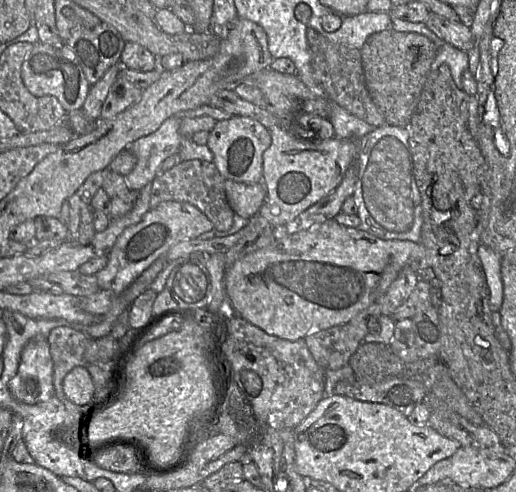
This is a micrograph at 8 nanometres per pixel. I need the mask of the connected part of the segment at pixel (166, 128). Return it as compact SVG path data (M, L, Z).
M172 116L166 119L162 125L153 133L141 137L125 147L136 157L137 162L134 169L124 177L129 190L139 191L148 183L151 183L158 175L159 166L173 155L178 155L181 162L188 160L202 160L213 162L214 156L207 145L197 145L191 138L182 136L179 132L180 119Z

